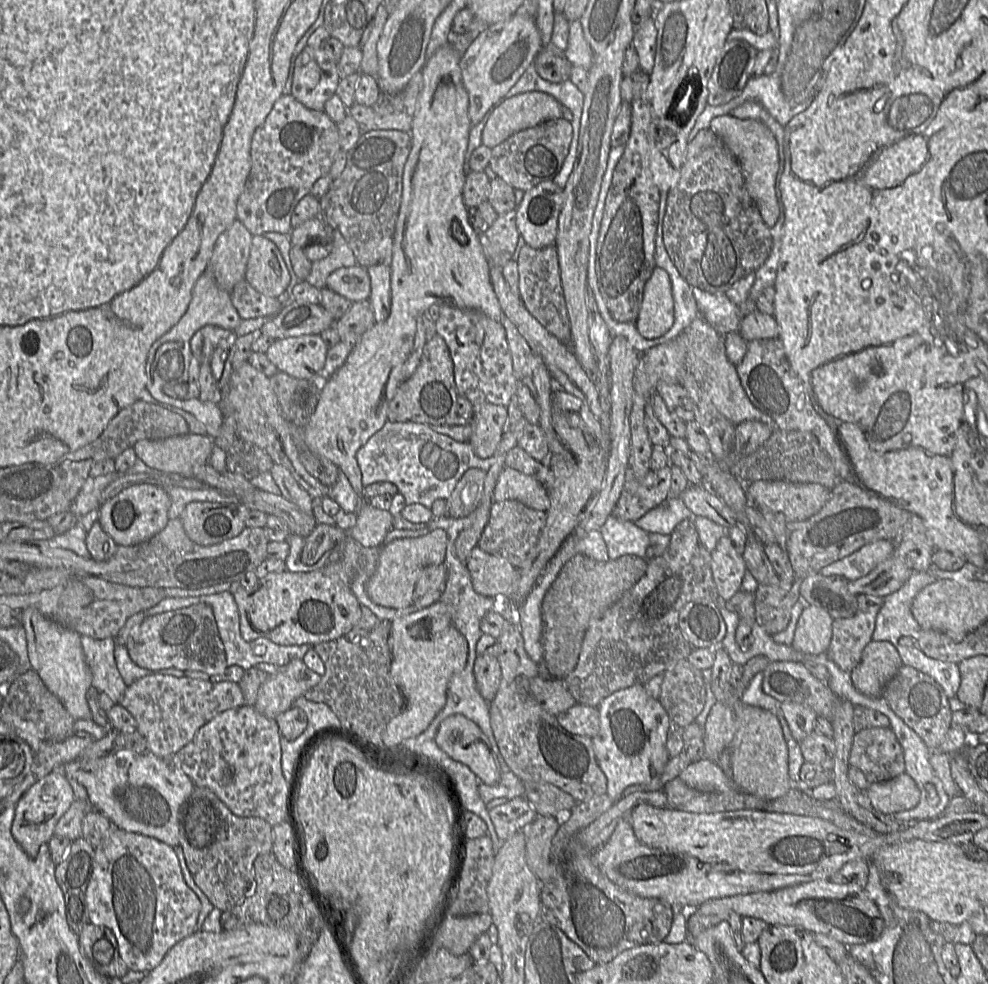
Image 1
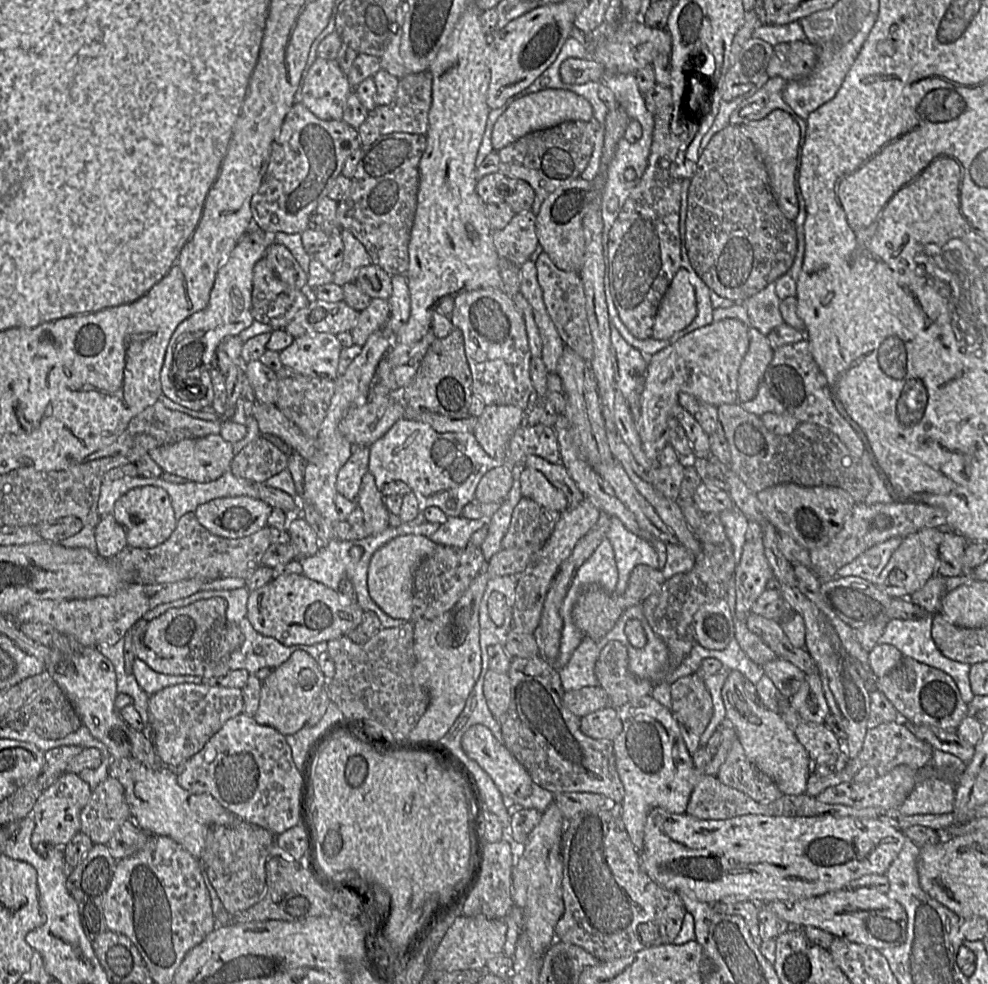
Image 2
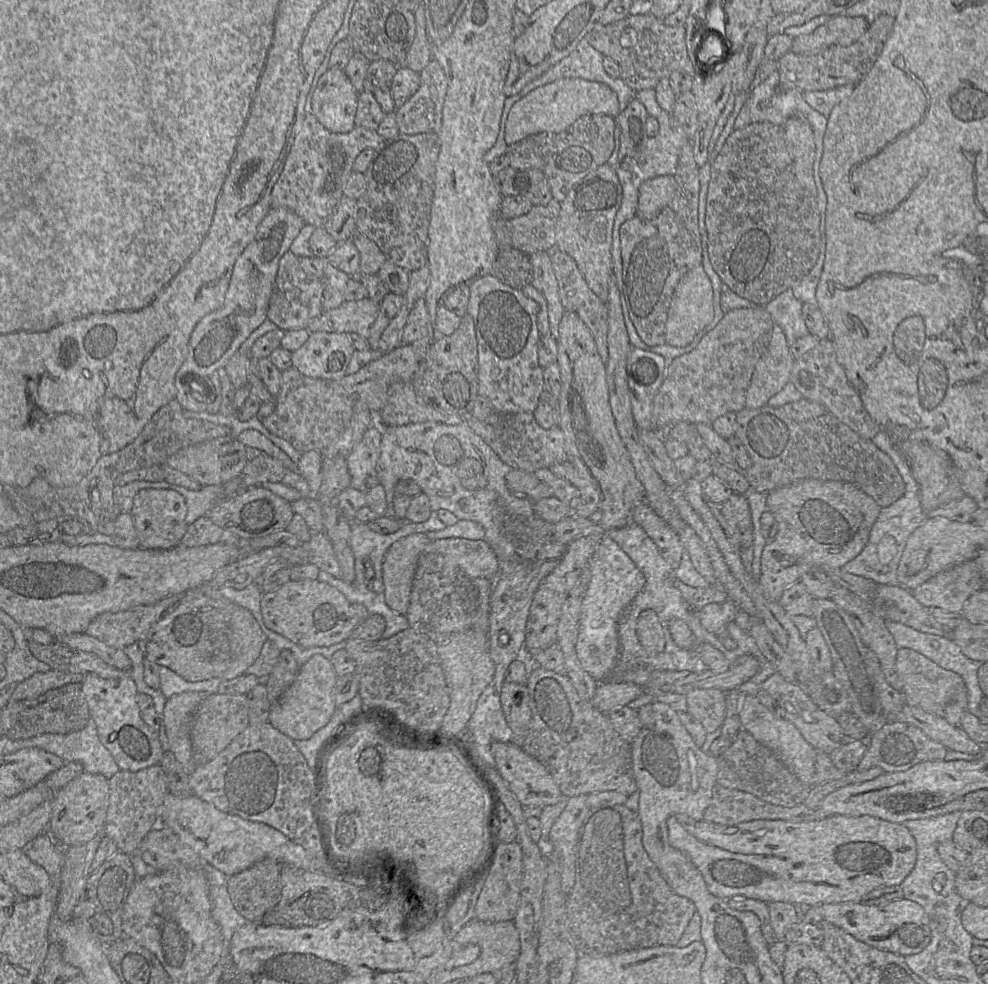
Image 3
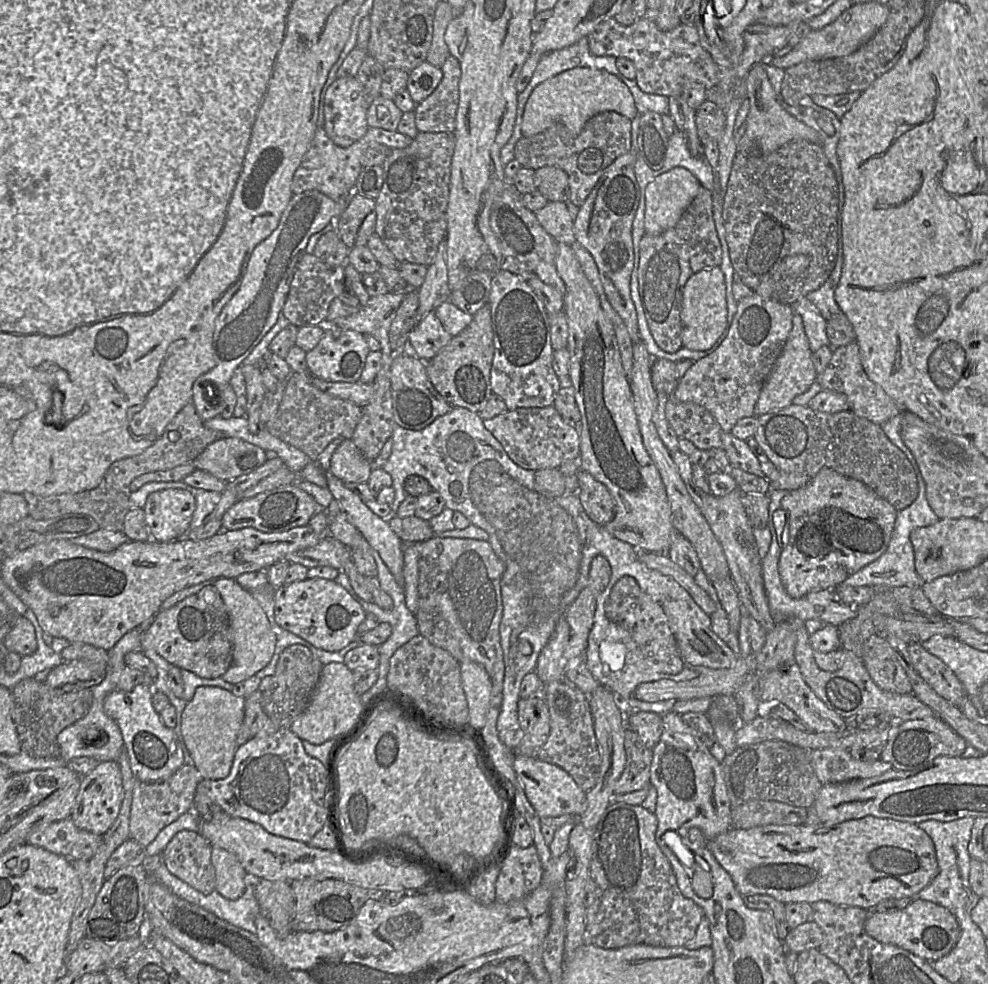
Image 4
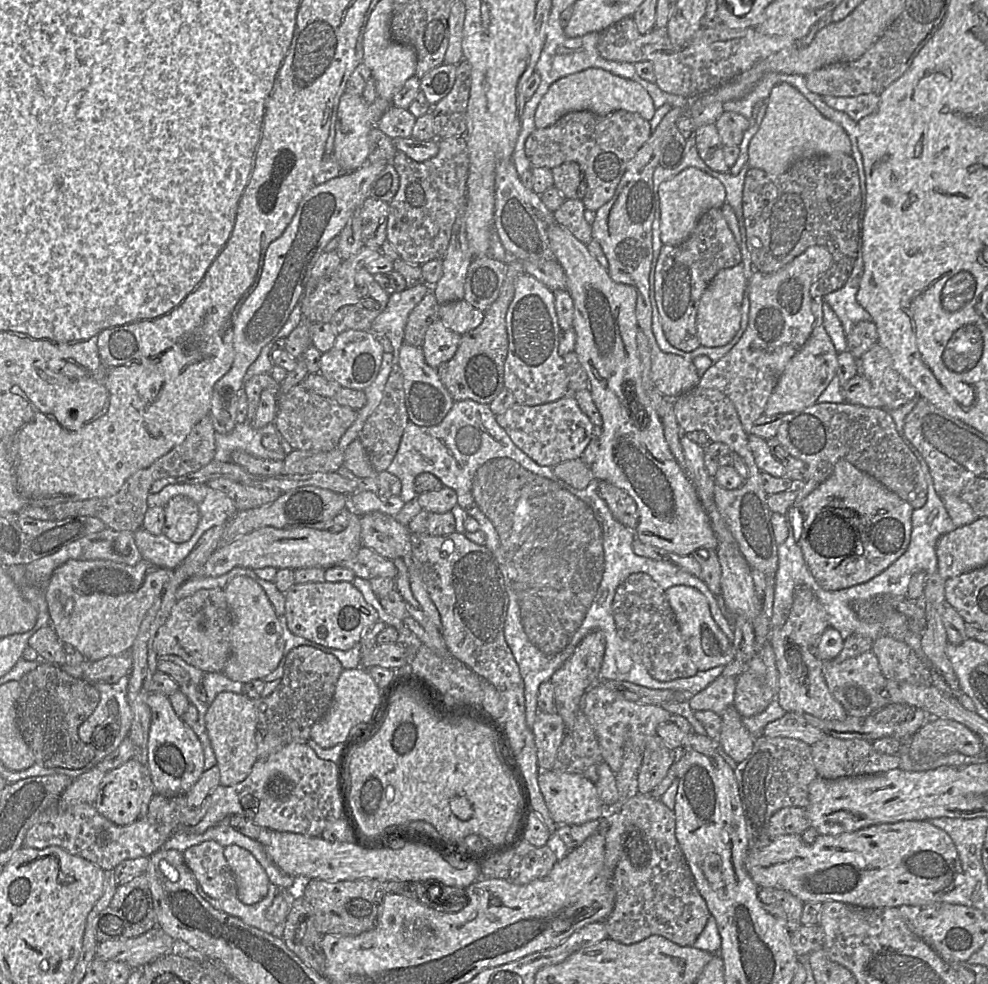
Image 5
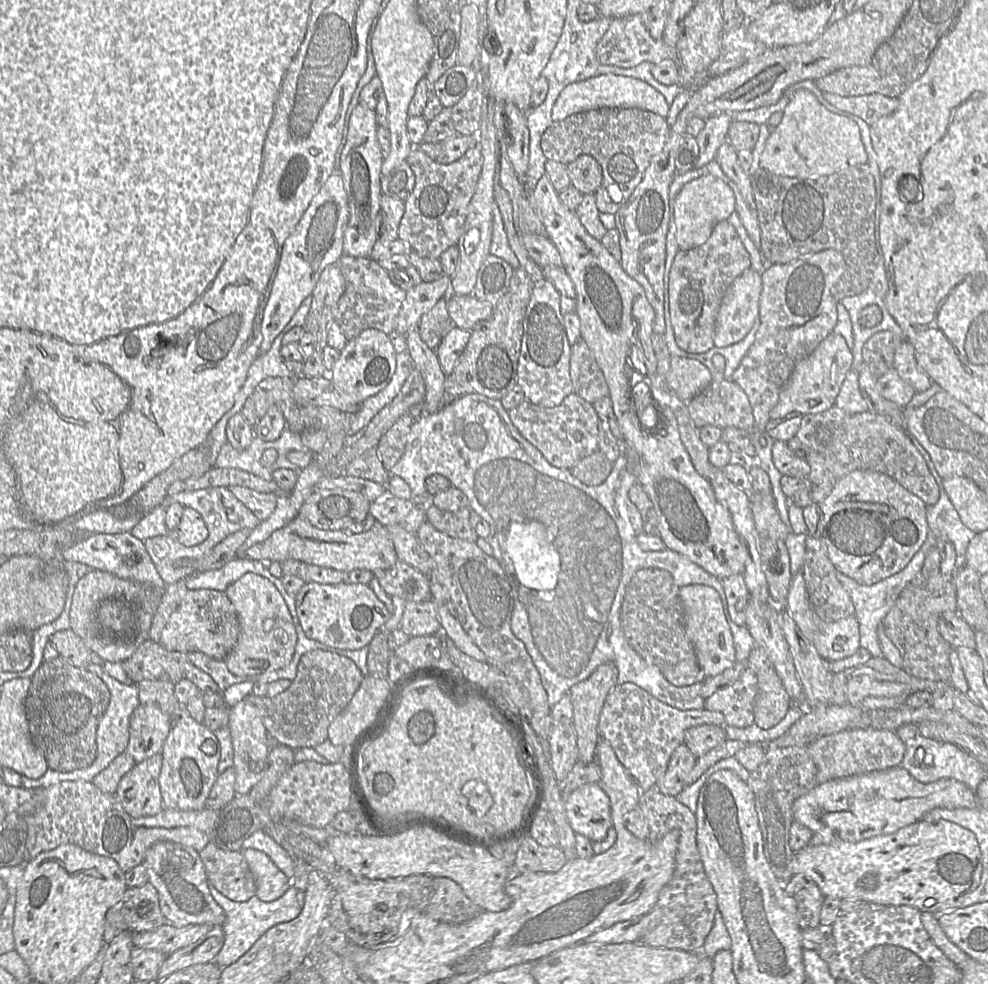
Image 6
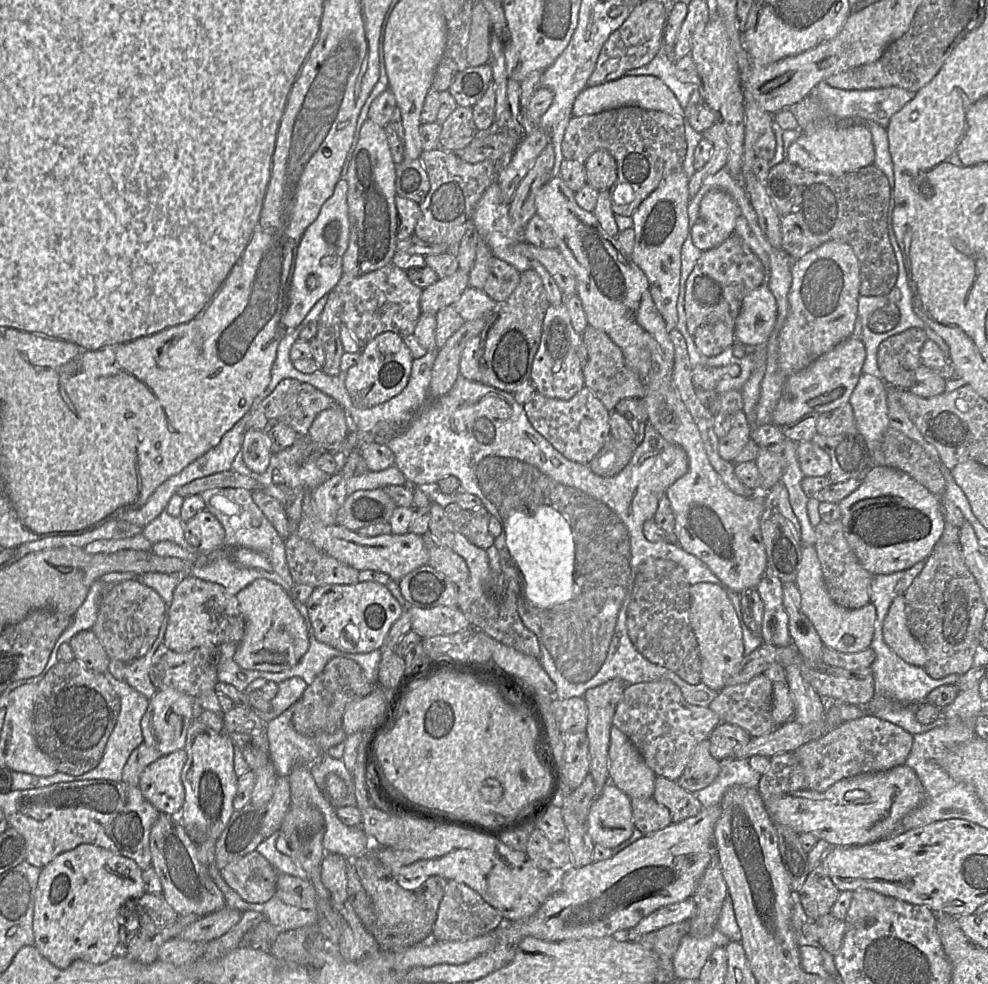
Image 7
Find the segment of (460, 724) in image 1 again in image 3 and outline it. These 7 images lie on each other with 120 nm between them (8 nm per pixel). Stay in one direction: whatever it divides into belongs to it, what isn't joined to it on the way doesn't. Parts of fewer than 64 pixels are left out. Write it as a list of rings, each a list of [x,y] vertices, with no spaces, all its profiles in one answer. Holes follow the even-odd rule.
[[[494,742],[491,745],[491,753],[501,777],[523,806],[531,807],[532,809],[542,809],[565,800],[559,786],[545,766],[524,752],[515,743]]]

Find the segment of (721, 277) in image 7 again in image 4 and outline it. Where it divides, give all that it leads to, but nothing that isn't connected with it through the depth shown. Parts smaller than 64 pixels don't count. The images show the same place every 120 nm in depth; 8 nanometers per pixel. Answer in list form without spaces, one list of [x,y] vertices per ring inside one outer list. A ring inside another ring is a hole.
[[[705,187],[700,189],[673,228],[641,238],[635,269],[640,301],[650,332],[662,350],[674,353],[683,348],[681,310],[686,282],[703,269],[719,267],[722,257],[722,245],[713,218],[713,194]]]

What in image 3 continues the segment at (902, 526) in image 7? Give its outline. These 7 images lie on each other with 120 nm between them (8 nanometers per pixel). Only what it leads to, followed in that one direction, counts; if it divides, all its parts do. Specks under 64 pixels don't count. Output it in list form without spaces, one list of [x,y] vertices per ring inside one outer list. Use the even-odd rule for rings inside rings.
[[[804,479],[775,489],[766,497],[767,511],[774,516],[778,529],[774,539],[766,539],[765,552],[759,556],[758,582],[764,596],[771,601],[778,601],[783,592],[806,573],[829,568],[841,569],[858,556],[867,544],[870,531],[882,509],[863,490],[843,481]]]

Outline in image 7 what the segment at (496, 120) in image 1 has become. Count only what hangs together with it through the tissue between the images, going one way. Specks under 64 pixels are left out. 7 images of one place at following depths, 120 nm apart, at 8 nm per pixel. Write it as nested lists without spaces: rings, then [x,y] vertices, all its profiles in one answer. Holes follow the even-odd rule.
[[[652,75],[623,76],[604,84],[585,87],[575,98],[571,118],[598,114],[621,107],[639,107],[646,110],[661,111],[672,116],[684,116],[681,106],[673,91],[663,80]]]

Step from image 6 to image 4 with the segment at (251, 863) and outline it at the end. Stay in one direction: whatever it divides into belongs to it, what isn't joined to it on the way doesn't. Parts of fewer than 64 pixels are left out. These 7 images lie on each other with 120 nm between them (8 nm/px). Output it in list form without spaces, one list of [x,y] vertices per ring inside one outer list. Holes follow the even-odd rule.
[[[213,847],[211,862],[215,869],[215,891],[230,900],[240,898],[253,879],[250,879],[238,857],[225,849]]]

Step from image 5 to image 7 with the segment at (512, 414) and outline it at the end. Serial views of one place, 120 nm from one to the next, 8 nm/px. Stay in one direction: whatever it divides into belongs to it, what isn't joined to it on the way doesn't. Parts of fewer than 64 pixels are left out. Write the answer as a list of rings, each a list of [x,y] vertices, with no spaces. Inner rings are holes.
[[[584,387],[568,401],[534,394],[524,405],[532,427],[570,461],[588,464],[603,448],[610,434],[610,412],[592,390]]]

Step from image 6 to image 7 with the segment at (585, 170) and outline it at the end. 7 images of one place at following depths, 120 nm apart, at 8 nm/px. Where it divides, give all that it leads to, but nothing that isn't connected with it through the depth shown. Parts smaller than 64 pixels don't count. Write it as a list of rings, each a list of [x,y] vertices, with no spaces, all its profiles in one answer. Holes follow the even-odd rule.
[[[606,150],[593,153],[585,162],[587,185],[604,191],[610,189],[617,179],[617,165],[613,156]]]

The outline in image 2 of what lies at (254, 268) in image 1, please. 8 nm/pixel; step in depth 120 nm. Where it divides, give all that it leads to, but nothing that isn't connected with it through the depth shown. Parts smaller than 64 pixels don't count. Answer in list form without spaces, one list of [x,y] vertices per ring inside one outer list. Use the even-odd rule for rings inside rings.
[[[273,243],[264,255],[275,275],[288,285],[301,289],[307,285],[308,274],[291,252],[283,245]]]

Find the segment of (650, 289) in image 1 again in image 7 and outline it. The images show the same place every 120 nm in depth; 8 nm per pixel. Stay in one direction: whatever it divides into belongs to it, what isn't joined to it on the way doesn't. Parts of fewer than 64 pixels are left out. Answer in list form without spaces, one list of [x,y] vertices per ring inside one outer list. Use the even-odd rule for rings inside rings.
[[[767,285],[754,289],[743,299],[736,319],[736,343],[751,347],[766,344],[774,330],[777,317],[777,300]]]

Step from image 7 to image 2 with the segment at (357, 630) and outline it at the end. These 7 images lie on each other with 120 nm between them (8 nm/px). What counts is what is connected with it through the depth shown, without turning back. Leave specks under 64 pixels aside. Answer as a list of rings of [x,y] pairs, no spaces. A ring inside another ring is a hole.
[[[302,574],[275,575],[261,588],[250,591],[247,602],[247,618],[252,627],[286,646],[313,645],[345,636],[361,623],[363,615],[364,610],[358,603],[344,600],[337,591]]]

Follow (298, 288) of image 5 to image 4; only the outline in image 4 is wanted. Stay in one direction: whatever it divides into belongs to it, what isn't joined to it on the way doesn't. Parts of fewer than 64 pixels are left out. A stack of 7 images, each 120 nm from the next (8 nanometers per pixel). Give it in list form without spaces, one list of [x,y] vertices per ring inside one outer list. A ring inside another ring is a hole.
[[[309,190],[294,195],[283,211],[277,228],[251,253],[239,289],[222,308],[215,324],[213,344],[216,352],[216,365],[208,372],[199,376],[195,382],[210,390],[211,395],[216,387],[230,386],[230,379],[237,368],[248,357],[253,348],[265,334],[275,325],[290,290],[290,284],[299,260],[304,254],[310,237],[325,228],[332,226],[345,210],[348,199],[335,201],[317,190]]]

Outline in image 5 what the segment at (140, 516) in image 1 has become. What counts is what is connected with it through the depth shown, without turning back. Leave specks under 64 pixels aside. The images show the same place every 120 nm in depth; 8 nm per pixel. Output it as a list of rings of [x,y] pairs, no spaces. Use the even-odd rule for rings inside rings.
[[[175,496],[164,506],[165,522],[162,534],[175,543],[188,541],[200,520],[197,504],[185,497]]]

